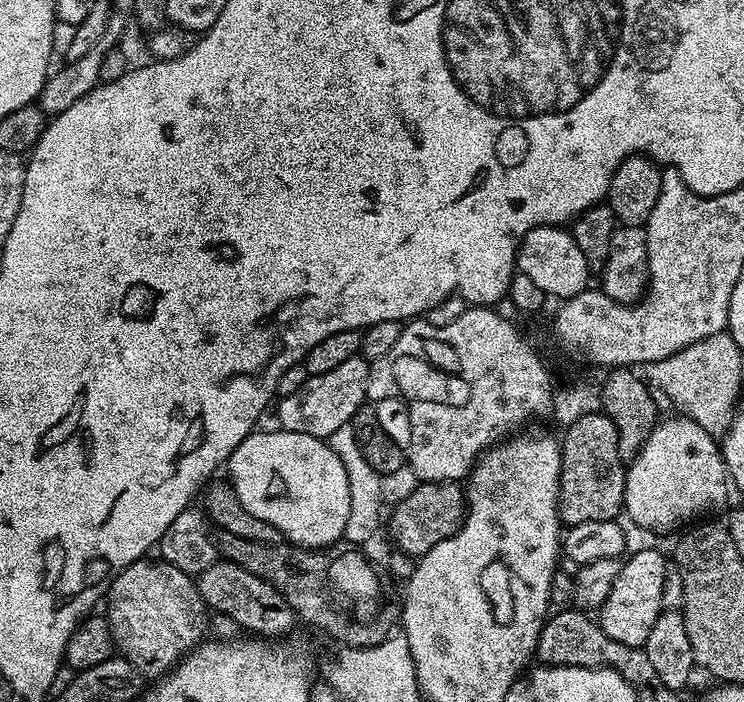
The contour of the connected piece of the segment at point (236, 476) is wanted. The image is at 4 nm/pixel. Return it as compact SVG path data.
M283 430L260 431L253 431L251 436L246 437L226 461L226 476L238 494L238 502L242 502L254 518L262 518L262 522L278 529L289 545L309 550L327 549L327 544L343 537L346 518L350 518L350 482L346 482L342 458L334 454L327 439L319 436Z

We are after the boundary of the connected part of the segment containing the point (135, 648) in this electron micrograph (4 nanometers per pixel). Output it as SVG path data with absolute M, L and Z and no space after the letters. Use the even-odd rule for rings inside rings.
M152 559L135 560L130 566L121 568L120 573L112 577L111 584L106 588L106 619L115 651L126 662L130 662L130 666L134 666L137 674L144 678L168 675L187 653L205 639L204 628L206 632L206 605L200 599L195 579L166 560Z

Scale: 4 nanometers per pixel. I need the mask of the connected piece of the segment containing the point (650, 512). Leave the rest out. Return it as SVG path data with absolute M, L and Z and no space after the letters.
M675 416L657 423L650 438L625 471L626 490L623 492L623 511L638 526L648 530L664 530L678 520L688 520L698 512L712 510L726 500L728 476L723 453L717 439L714 439L696 421L685 416Z

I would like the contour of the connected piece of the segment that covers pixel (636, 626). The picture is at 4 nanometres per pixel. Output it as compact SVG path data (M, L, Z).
M644 548L630 556L621 563L618 578L614 578L614 586L610 586L610 594L606 594L606 602L598 610L598 623L602 631L614 638L614 642L643 648L662 611L663 582L670 564L656 548Z

